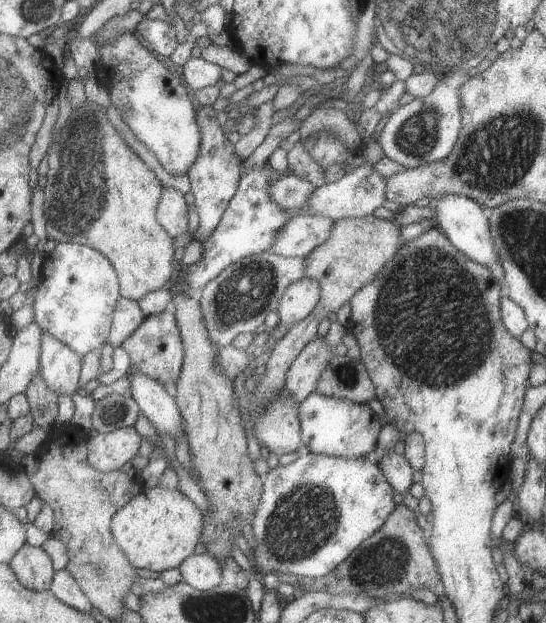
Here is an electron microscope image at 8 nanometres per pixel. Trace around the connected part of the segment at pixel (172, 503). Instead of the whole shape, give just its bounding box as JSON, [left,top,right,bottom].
[112,485,204,573]

